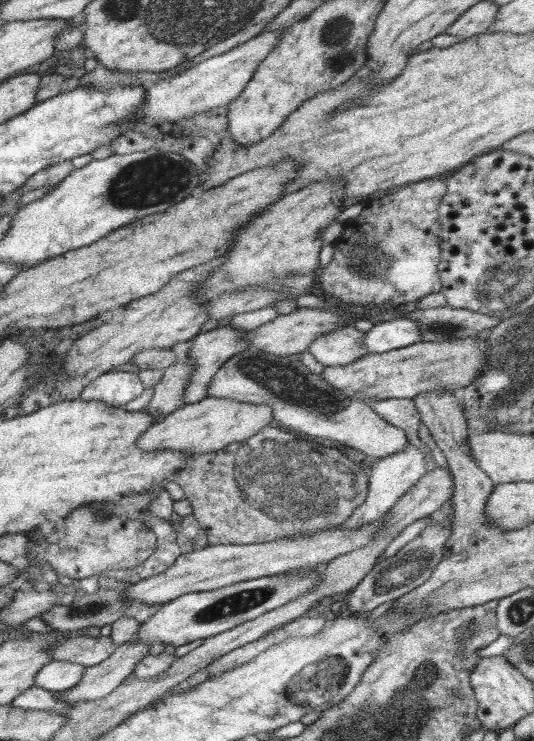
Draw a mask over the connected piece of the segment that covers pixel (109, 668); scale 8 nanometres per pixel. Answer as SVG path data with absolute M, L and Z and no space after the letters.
M136 641L117 645L116 650L100 664L86 667L76 686L53 693L61 701L66 701L69 708L78 701L105 698L133 673L134 667L149 654L148 651L149 647Z

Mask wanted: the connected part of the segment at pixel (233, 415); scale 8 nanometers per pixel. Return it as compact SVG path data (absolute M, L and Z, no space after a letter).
M208 397L180 408L155 422L136 442L136 448L146 452L158 450L186 451L188 461L202 454L212 454L233 442L242 442L254 436L274 420L273 410L265 404L238 402L237 400Z

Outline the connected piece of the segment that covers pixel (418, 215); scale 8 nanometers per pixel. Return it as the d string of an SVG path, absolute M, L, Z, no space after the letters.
M424 179L384 189L363 204L361 214L347 221L340 238L334 242L334 255L328 266L319 268L315 275L326 294L332 294L348 306L380 306L395 304L400 308L407 302L420 300L440 291L440 280L424 280L436 276L436 262L440 260L439 204L446 194L445 181Z

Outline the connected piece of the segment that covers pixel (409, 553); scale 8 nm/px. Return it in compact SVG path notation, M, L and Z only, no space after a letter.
M434 522L432 525L427 525L420 536L408 542L394 556L374 565L345 601L348 609L353 612L352 615L364 615L385 602L400 599L404 594L428 581L434 567L443 559L445 542L450 537L450 526L451 522Z

